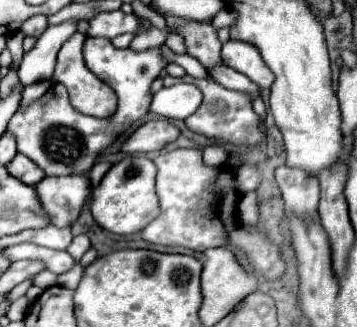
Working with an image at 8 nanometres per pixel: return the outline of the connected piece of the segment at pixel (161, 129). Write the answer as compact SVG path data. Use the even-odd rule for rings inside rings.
M167 119L149 121L141 125L123 145L125 153L149 153L161 151L167 143L173 143L179 137L179 129Z

